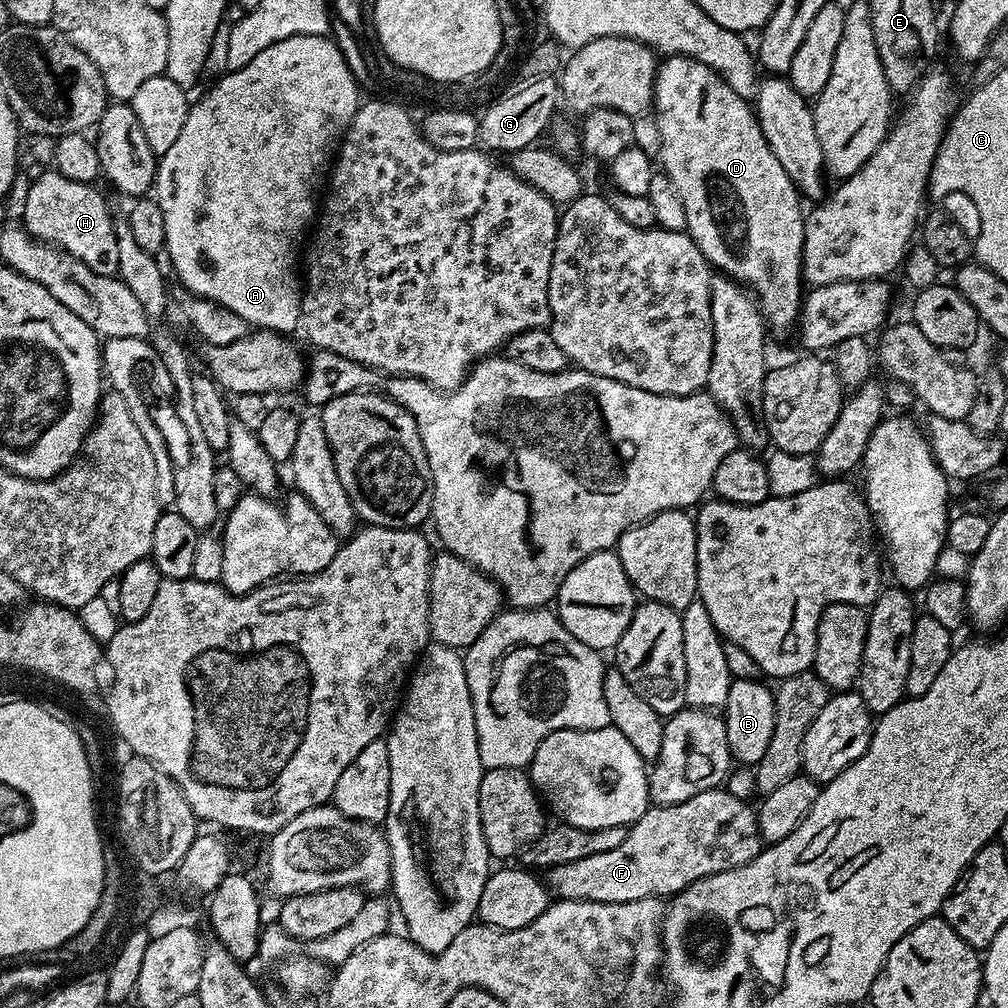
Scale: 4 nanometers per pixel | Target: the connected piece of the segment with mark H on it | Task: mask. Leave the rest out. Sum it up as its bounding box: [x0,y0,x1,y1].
[24,170,118,276]

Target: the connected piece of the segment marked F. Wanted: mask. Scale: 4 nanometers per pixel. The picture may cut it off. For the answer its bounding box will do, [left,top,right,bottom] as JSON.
[546,786,764,904]

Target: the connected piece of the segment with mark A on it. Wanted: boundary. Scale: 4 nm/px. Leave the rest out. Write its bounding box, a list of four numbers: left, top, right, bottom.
[154,35,362,334]

